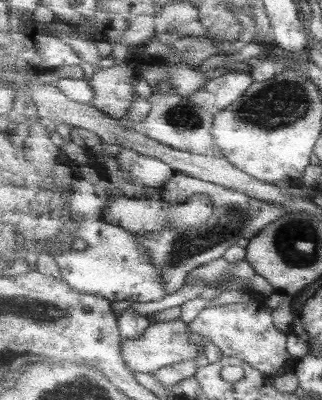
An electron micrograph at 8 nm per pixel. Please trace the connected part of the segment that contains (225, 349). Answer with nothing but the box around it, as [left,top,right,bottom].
[189,294,294,377]

